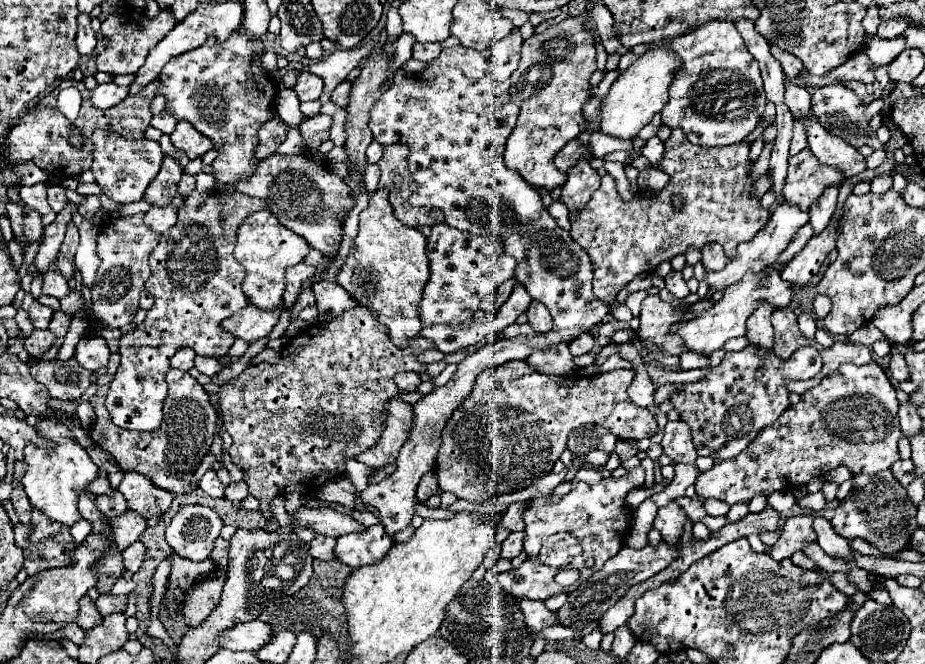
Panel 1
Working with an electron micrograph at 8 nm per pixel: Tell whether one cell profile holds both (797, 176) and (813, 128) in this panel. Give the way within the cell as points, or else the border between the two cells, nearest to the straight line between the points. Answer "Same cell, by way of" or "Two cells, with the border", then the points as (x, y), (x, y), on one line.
Two cells, with the border (807, 148), (810, 148), (810, 151), (822, 163), (825, 163), (826, 165), (831, 165), (832, 167), (839, 169), (845, 175), (845, 178)

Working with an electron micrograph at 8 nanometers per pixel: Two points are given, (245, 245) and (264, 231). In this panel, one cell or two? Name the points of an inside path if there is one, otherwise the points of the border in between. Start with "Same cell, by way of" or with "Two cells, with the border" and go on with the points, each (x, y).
Same cell, by way of (253, 236)

